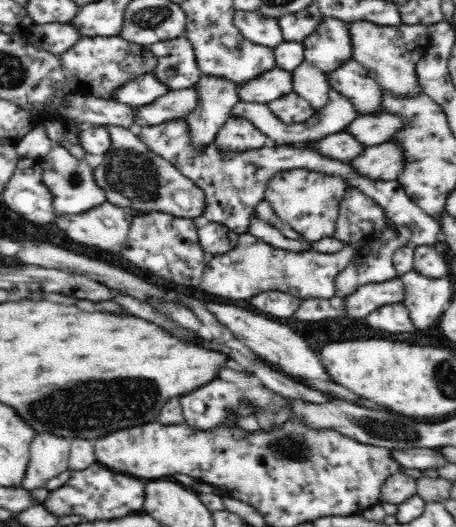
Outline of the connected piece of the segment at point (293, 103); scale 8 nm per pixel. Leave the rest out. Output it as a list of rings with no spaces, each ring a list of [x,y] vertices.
[[[295,92],[268,102],[267,106],[274,112],[274,115],[287,125],[302,125],[313,119],[316,113],[316,109],[312,109],[312,106]]]

